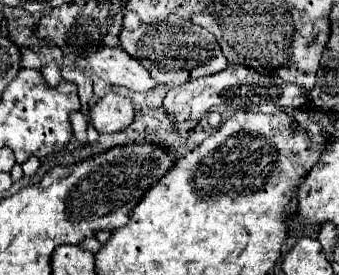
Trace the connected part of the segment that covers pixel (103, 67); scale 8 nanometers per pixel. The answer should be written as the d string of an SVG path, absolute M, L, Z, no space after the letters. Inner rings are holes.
M100 48L98 52L88 54L86 60L92 72L108 84L124 86L134 92L154 90L158 86L148 70L128 52L122 52L122 48Z

